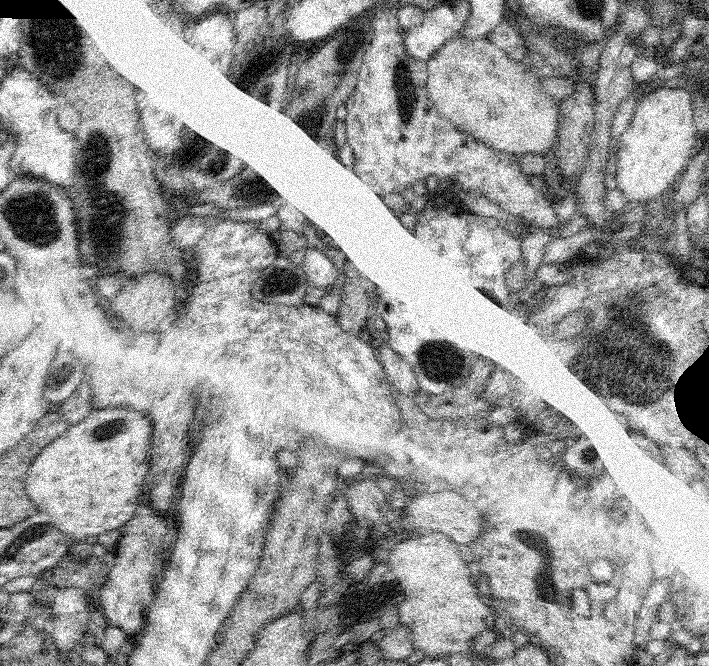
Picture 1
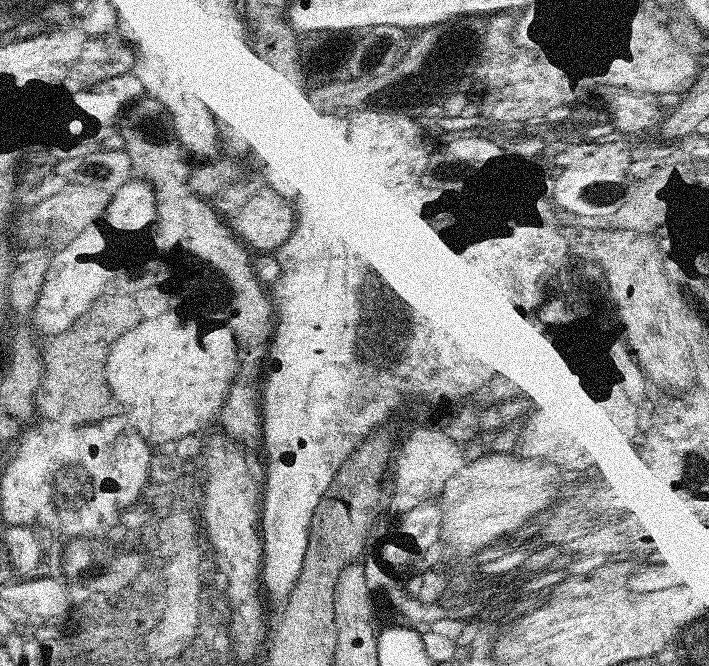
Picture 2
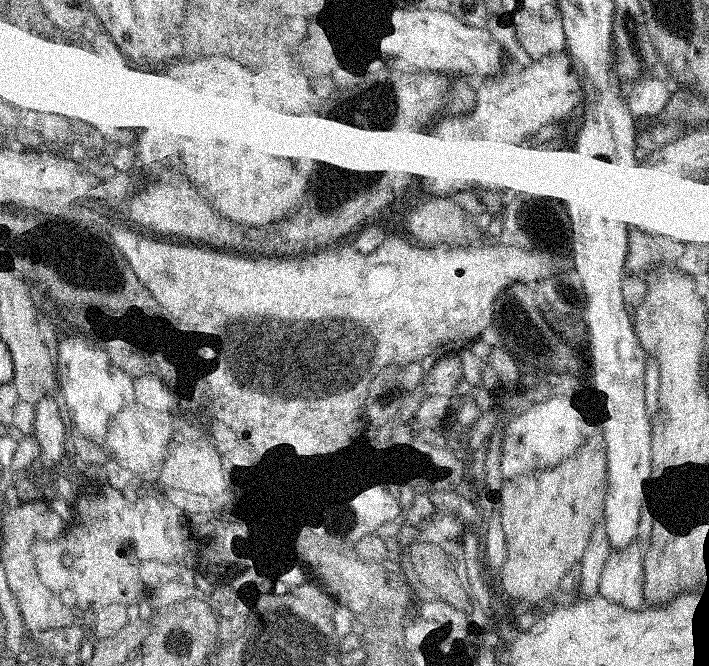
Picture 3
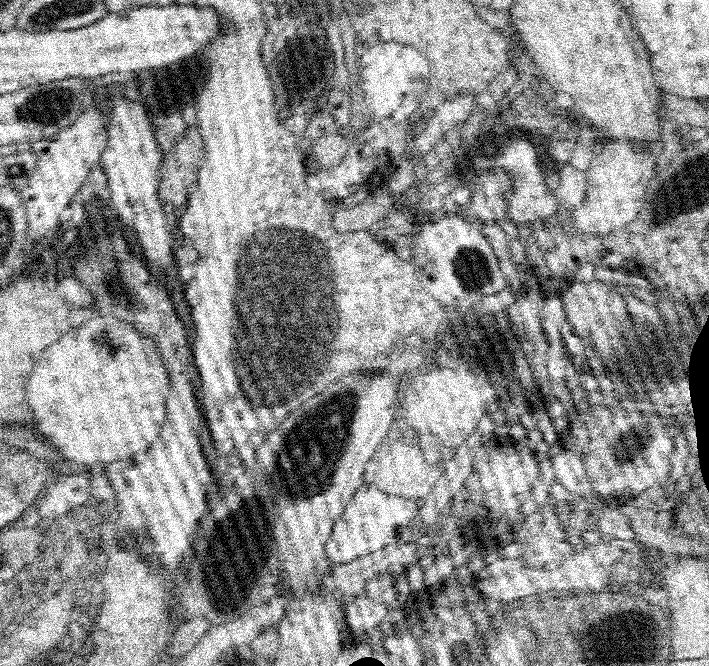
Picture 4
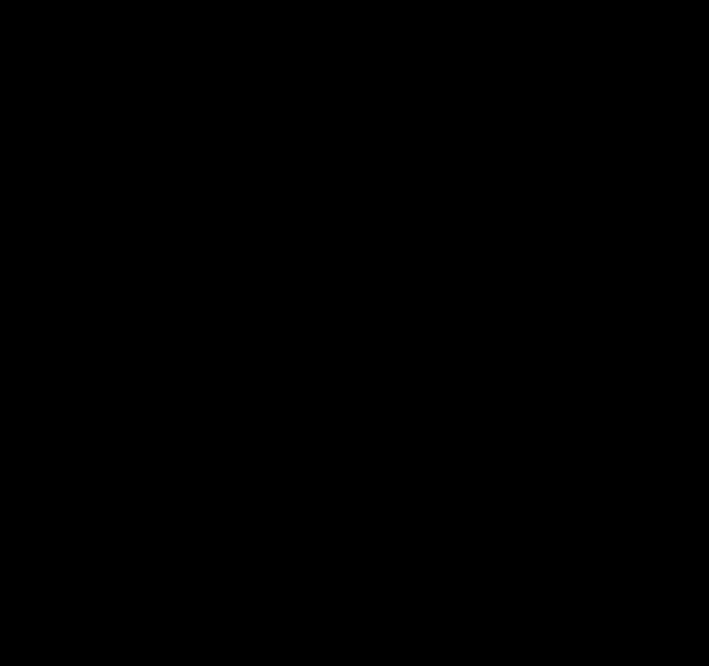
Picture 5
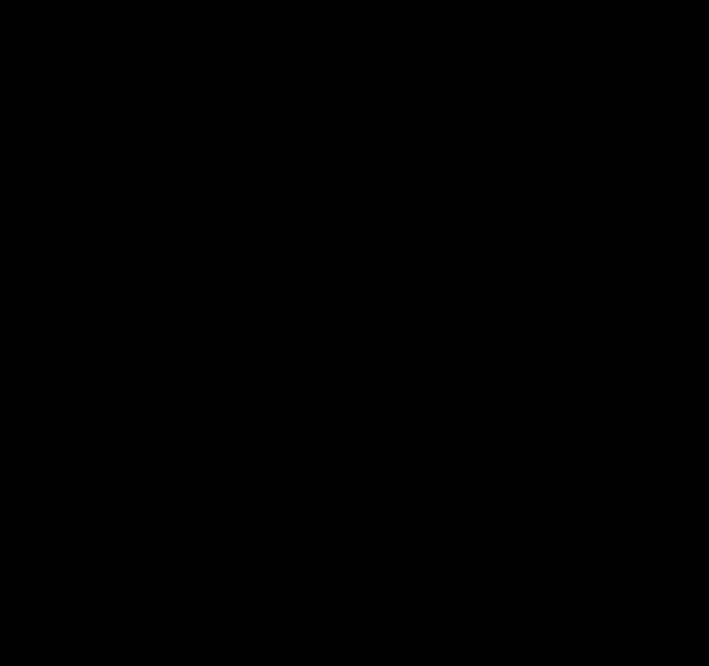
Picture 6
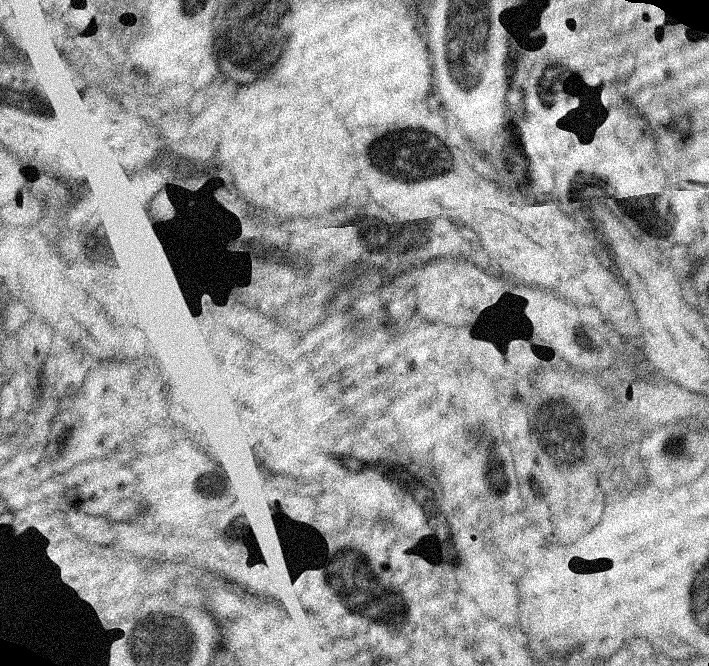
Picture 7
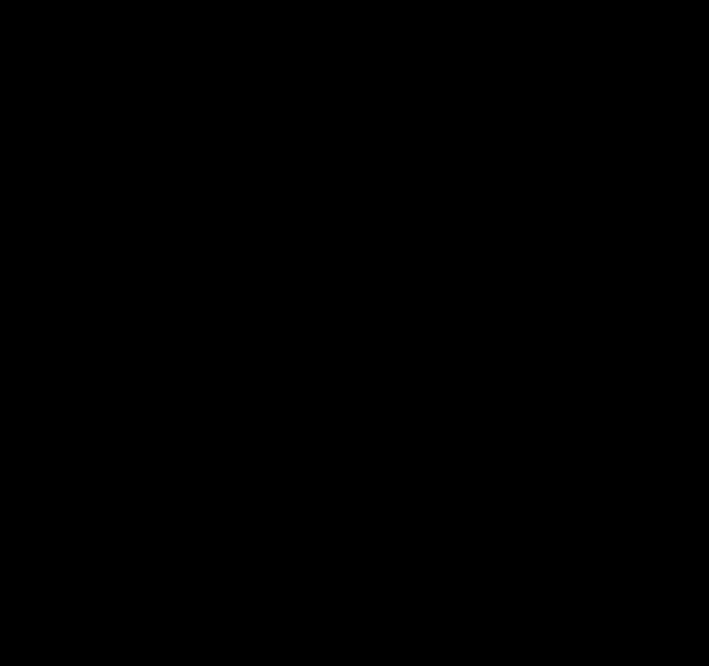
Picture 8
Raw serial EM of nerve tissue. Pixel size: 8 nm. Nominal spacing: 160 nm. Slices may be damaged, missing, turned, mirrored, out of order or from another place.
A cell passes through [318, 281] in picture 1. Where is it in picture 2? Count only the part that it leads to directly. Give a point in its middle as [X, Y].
[476, 149]

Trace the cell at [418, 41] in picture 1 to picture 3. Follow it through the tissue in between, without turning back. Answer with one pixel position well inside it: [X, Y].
[550, 430]

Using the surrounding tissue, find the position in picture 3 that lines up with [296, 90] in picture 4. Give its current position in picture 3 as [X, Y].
[535, 326]

